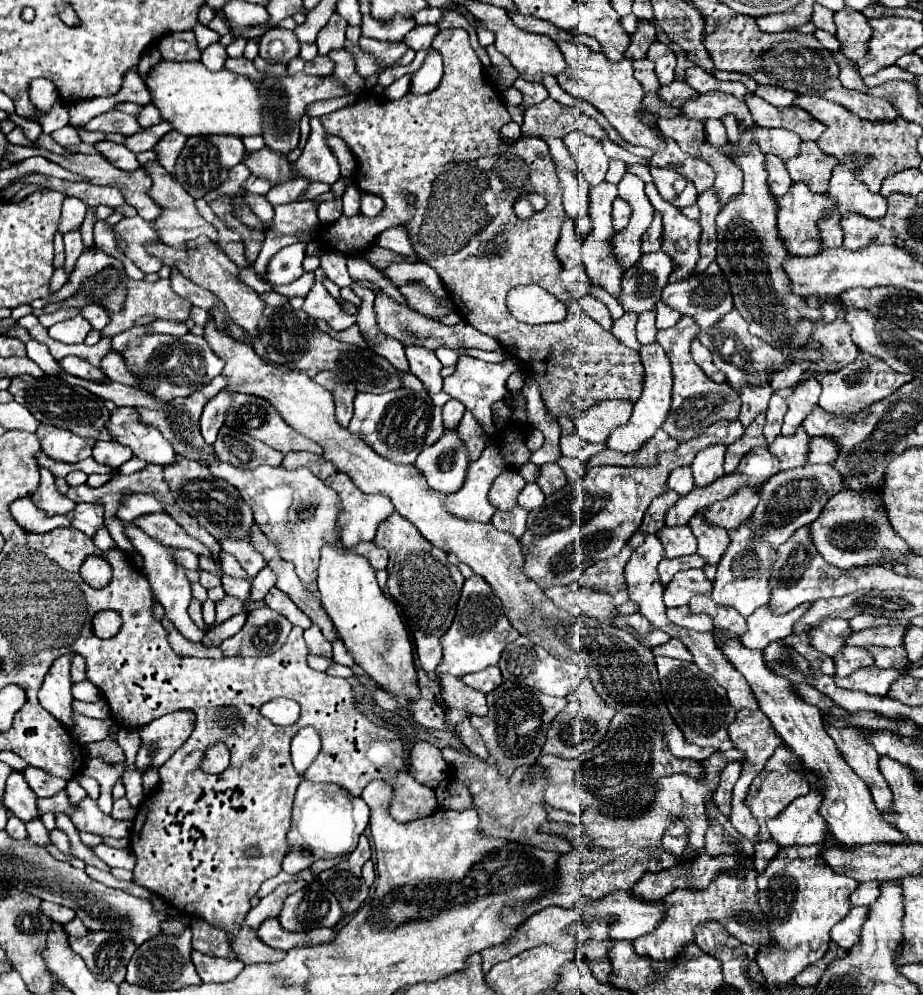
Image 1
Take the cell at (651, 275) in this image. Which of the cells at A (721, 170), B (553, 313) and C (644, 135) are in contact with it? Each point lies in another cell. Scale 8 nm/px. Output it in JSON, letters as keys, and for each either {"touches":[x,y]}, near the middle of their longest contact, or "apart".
{"A":"apart","B":"apart","C":"apart"}

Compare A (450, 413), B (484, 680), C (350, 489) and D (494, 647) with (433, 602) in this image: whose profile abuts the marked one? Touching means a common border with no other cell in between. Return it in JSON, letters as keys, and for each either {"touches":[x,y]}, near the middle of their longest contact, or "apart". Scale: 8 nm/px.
{"A":"apart","B":"apart","C":{"touches":[381,522]},"D":{"touches":[448,628]}}

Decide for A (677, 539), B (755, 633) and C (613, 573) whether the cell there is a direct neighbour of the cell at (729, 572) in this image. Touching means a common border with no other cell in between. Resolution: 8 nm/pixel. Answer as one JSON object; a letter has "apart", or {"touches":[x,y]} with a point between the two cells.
{"A":"apart","B":{"touches":[755,610]},"C":"apart"}

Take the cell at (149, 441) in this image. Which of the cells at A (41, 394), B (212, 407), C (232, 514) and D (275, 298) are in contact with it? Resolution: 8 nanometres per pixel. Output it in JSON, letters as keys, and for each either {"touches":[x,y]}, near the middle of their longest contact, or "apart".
{"A":{"touches":[106,428]},"B":"apart","C":{"touches":[170,462]},"D":"apart"}

